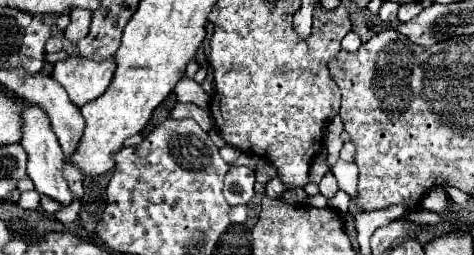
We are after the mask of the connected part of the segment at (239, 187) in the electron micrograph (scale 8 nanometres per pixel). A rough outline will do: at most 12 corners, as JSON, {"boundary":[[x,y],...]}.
{"boundary":[[230,166],[224,198],[230,206],[248,204],[254,194],[254,170]]}

